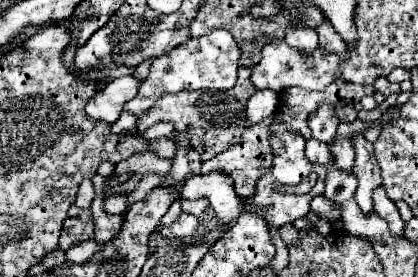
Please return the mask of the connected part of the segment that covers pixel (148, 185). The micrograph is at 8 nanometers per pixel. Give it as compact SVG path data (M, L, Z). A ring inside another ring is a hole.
M143 176L141 182L137 184L135 192L127 196L129 204L133 204L133 202L137 202L137 200L143 200L143 198L145 198L153 188L157 188L163 180L165 180L165 176Z

